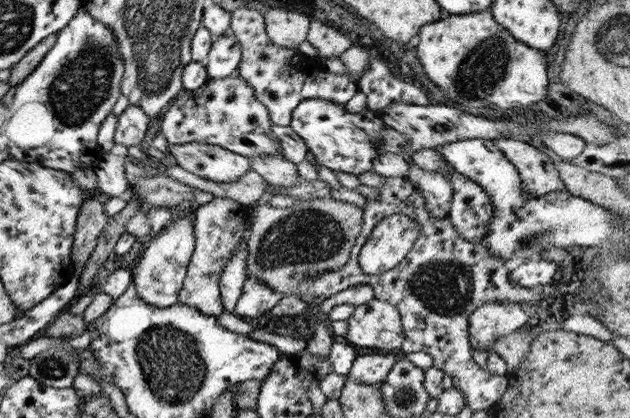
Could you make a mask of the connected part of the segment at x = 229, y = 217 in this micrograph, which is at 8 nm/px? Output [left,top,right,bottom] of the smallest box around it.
[178,197,252,315]

